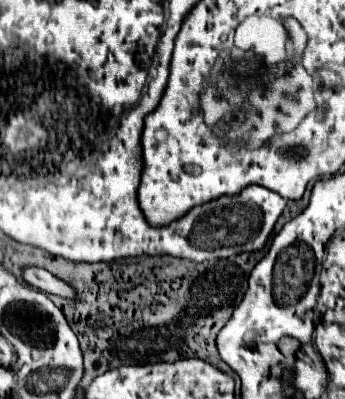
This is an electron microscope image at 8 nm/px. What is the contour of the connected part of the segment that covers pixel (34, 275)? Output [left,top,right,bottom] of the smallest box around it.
[21,266,75,298]

